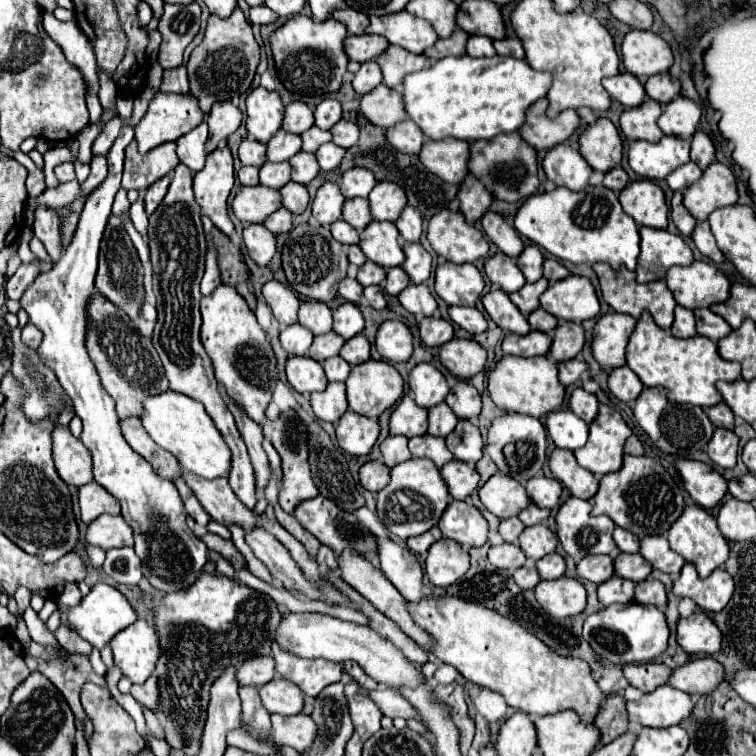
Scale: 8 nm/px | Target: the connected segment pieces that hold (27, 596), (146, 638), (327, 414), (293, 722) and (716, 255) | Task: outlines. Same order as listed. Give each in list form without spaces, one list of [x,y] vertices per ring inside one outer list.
[[[19,587],[17,589],[17,593],[15,593],[15,599],[17,599],[17,605],[19,605],[19,617],[21,617],[21,613],[29,607],[29,601],[31,601],[31,591],[27,589],[27,587]]]
[[[137,619],[131,627],[119,631],[111,639],[111,649],[115,665],[119,665],[123,675],[137,685],[147,681],[163,653],[155,627],[145,619]]]
[[[329,383],[325,391],[311,393],[311,407],[319,419],[337,423],[337,419],[349,409],[345,399],[345,383]]]
[[[305,713],[293,717],[271,715],[271,721],[273,721],[271,737],[277,745],[289,745],[303,753],[313,745],[317,737],[317,723]]]
[[[701,221],[695,225],[693,233],[691,233],[693,241],[695,241],[695,247],[705,255],[709,257],[711,261],[715,263],[721,263],[723,261],[723,253],[719,251],[717,243],[715,243],[715,237],[711,235],[711,229],[709,229],[709,223],[707,221]]]

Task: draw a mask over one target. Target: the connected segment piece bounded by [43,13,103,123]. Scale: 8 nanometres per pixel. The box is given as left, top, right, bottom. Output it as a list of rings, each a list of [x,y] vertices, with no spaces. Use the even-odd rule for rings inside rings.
[[[53,13],[43,15],[43,27],[45,27],[47,35],[63,49],[69,63],[77,65],[79,71],[83,73],[83,77],[89,85],[89,91],[87,91],[87,109],[91,115],[89,123],[101,123],[103,109],[97,99],[97,89],[99,89],[97,61],[95,61],[95,53],[93,53],[93,45],[89,41],[89,37],[85,37],[85,33],[79,29],[77,21],[63,23],[63,21],[55,19]]]

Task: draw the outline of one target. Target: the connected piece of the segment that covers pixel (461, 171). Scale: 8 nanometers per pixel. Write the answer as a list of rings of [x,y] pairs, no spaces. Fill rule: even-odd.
[[[427,139],[423,151],[419,153],[419,159],[439,179],[461,185],[465,175],[469,173],[469,143],[461,139]]]

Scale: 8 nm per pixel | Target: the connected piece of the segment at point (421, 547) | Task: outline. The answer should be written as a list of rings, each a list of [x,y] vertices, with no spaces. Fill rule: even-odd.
[[[433,527],[431,531],[427,531],[427,533],[419,535],[419,537],[409,537],[409,539],[407,539],[407,547],[409,547],[415,555],[425,555],[427,549],[429,549],[435,541],[439,541],[439,539],[441,539],[439,527]]]

